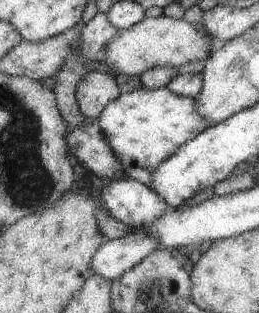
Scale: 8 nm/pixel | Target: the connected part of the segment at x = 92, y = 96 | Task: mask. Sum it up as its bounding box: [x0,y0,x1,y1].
[76,71,119,123]

